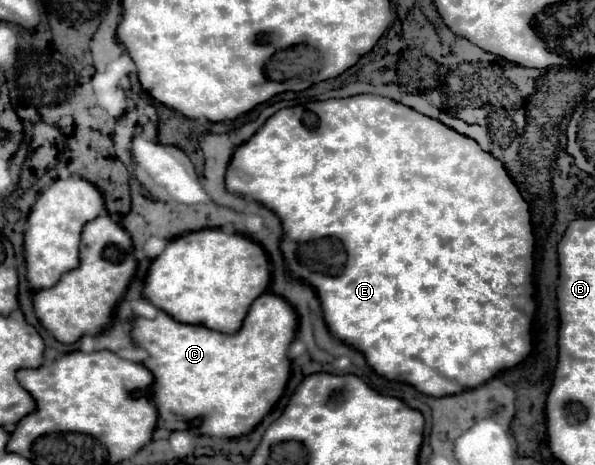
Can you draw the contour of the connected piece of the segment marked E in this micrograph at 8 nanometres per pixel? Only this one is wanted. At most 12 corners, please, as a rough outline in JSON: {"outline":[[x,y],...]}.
{"outline":[[391,98],[275,112],[225,172],[375,374],[533,348],[533,228]]}

